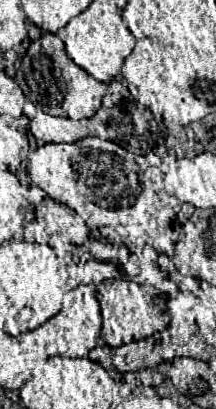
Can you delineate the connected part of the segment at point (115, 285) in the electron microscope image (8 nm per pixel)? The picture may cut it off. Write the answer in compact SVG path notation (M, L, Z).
M127 278L103 282L97 288L97 300L101 304L101 314L103 314L103 338L109 346L119 346L125 342L151 336L153 332L165 330L171 320L167 302L157 294L153 286L137 284Z

